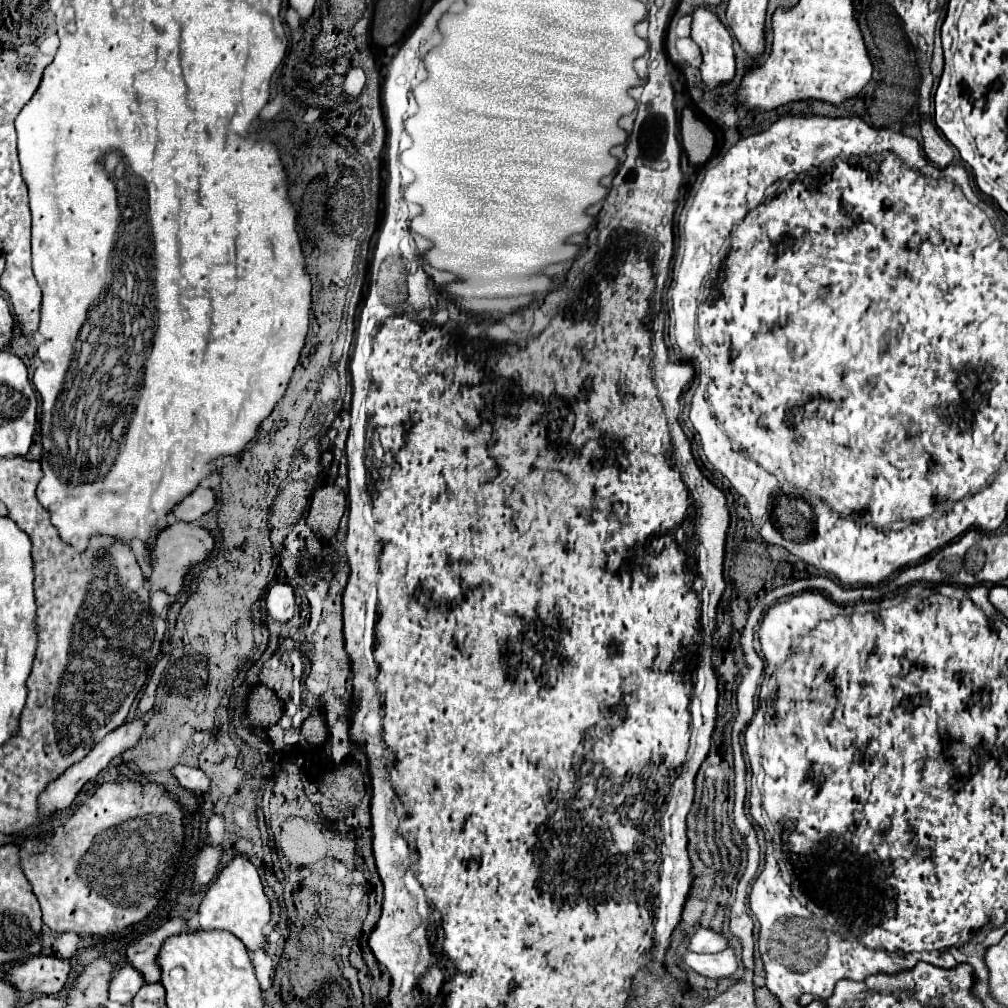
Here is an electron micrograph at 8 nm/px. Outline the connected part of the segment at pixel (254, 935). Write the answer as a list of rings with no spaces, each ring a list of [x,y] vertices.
[[[245,855],[235,857],[211,883],[199,907],[199,923],[205,931],[221,929],[233,933],[249,951],[263,949],[267,945],[265,927],[271,923],[271,901],[265,895],[257,867]]]

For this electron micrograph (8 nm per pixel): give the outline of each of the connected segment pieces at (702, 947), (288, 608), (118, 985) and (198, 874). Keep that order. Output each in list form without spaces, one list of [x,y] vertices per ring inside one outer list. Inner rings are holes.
[[[699,927],[697,933],[689,941],[689,949],[697,953],[717,953],[729,945],[729,939],[713,929]]]
[[[273,583],[265,597],[267,613],[279,623],[287,623],[295,615],[295,591],[289,583]]]
[[[129,965],[121,967],[113,975],[113,981],[109,985],[109,999],[129,1005],[133,1001],[133,995],[137,995],[137,991],[143,985],[145,985],[145,979],[143,979],[141,971],[137,971],[135,967],[129,967]]]
[[[207,845],[195,861],[195,885],[199,883],[211,883],[221,869],[221,857],[223,857],[223,845]]]

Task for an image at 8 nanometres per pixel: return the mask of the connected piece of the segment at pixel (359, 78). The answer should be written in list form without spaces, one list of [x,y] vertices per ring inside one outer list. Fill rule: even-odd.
[[[351,69],[345,77],[345,83],[343,83],[343,89],[349,95],[349,99],[357,99],[359,93],[363,91],[363,87],[365,87],[365,71],[363,69]]]

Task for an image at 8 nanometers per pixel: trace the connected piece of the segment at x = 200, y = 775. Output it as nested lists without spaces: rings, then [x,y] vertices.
[[[177,765],[173,769],[175,777],[179,779],[179,783],[195,793],[207,793],[211,787],[211,779],[205,775],[205,771],[201,771],[199,767],[185,767],[185,765]]]

